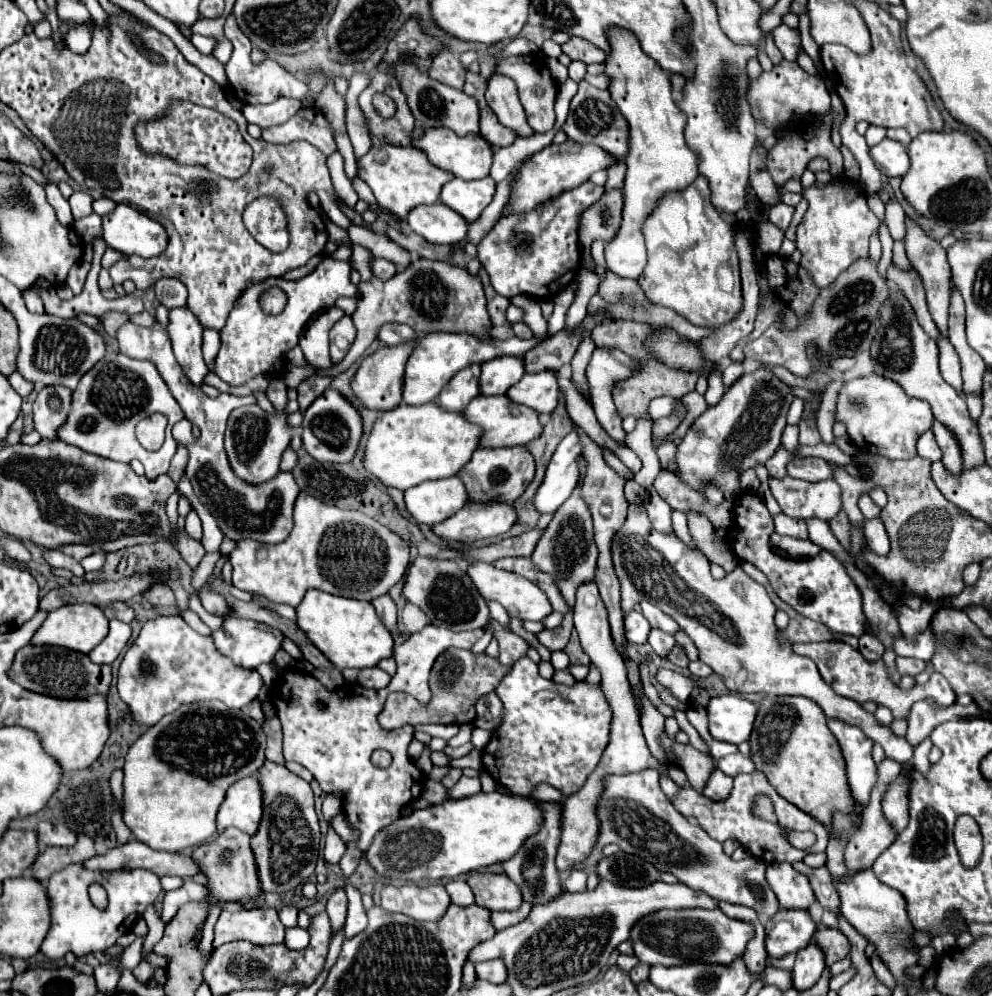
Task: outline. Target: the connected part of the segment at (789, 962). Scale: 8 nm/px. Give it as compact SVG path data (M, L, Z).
M794 953L788 954L786 957L782 957L781 959L768 957L768 959L766 959L766 965L768 965L768 967L778 967L778 969L791 971L793 969L795 959L796 954Z

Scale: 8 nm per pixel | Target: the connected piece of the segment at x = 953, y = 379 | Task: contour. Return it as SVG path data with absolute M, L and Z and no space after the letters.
M940 333L940 339L938 339L938 349L940 349L940 375L944 377L946 383L950 383L958 393L960 397L962 395L962 379L960 379L960 359L958 359L958 353L956 349L952 347L952 343L946 339L946 335Z

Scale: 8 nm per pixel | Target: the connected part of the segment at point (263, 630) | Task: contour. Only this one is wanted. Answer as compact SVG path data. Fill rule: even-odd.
M228 619L224 629L214 631L212 639L222 651L240 667L256 669L260 663L274 661L274 655L282 649L282 631L250 619Z

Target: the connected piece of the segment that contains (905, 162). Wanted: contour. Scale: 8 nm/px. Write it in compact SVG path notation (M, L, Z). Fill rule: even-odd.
M884 139L876 147L872 147L870 155L876 161L876 165L884 177L902 177L902 175L906 175L906 171L910 167L906 147L892 139Z

